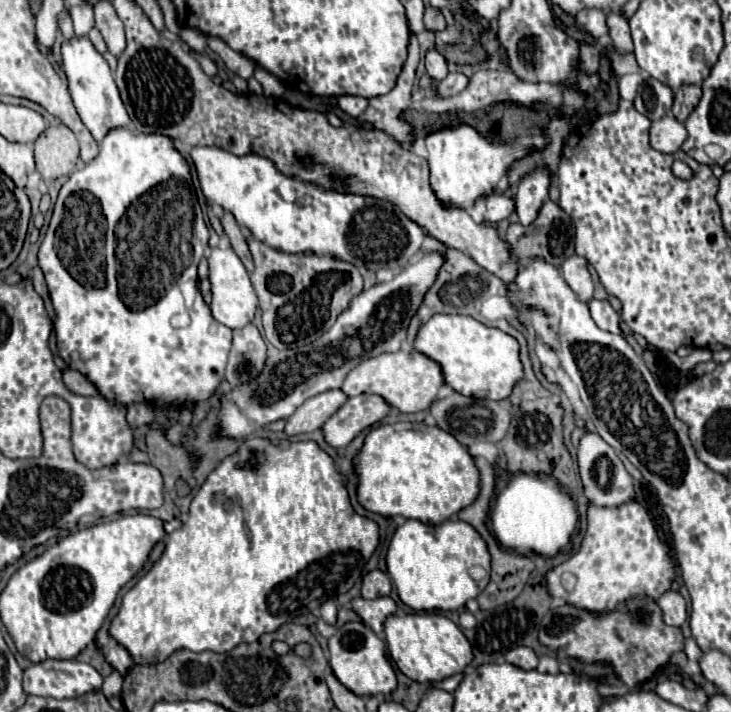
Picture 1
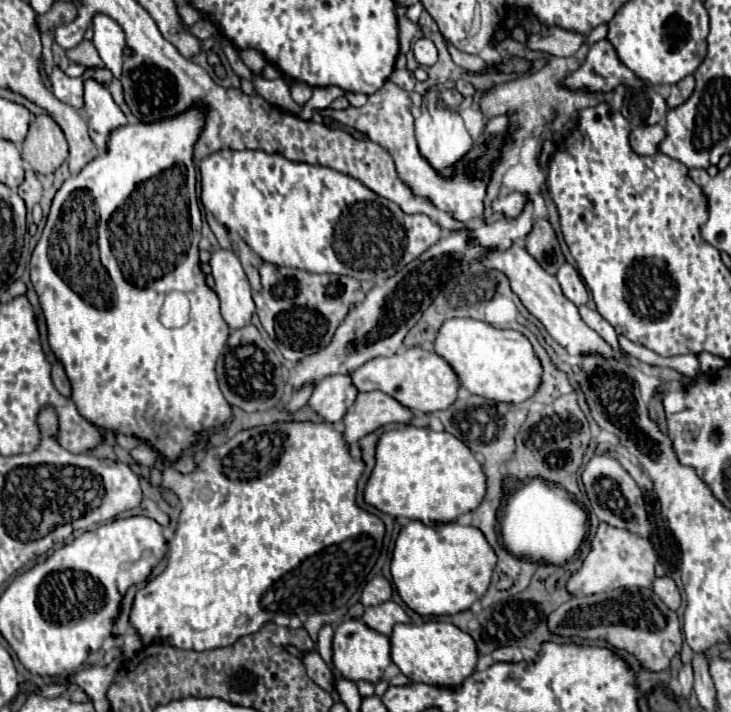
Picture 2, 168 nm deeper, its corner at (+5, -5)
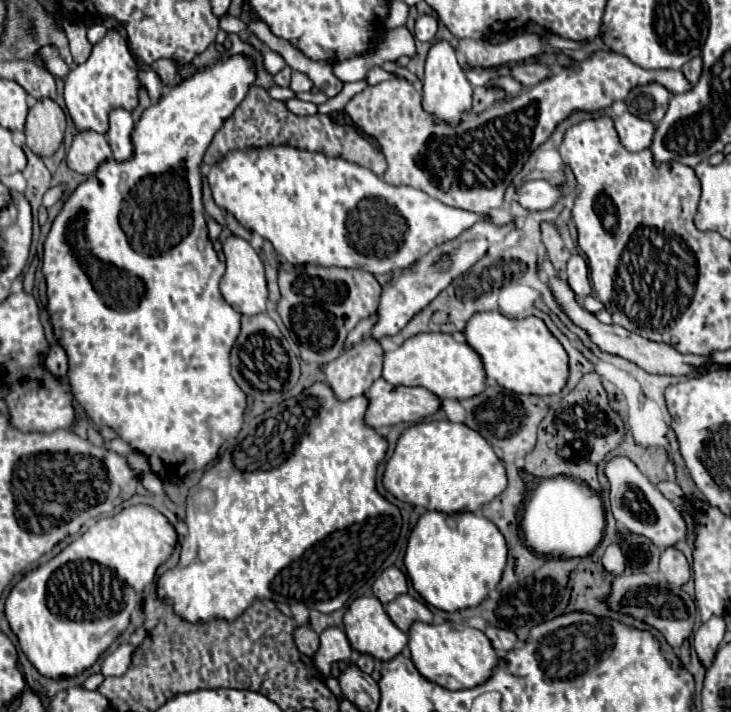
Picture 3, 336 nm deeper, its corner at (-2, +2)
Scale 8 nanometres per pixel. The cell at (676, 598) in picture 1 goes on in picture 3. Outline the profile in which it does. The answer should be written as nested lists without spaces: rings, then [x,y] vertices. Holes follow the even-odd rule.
[[[669,546],[661,552],[661,562],[659,562],[659,570],[663,572],[665,580],[677,586],[683,586],[689,576],[691,576],[691,566],[687,562],[687,558],[683,556],[683,552],[679,552],[677,548]]]

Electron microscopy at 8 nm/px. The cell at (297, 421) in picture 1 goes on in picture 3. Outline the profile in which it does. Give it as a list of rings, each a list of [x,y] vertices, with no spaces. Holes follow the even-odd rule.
[[[363,338],[325,366],[327,384],[339,400],[361,396],[381,376],[383,346],[375,338]]]

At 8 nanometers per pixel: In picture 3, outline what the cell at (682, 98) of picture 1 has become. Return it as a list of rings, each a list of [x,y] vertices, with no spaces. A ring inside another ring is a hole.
[[[695,56],[693,60],[689,60],[689,62],[681,68],[681,72],[685,74],[685,78],[687,78],[691,84],[695,84],[695,82],[699,80],[699,76],[701,76],[701,66],[703,66],[701,56]]]

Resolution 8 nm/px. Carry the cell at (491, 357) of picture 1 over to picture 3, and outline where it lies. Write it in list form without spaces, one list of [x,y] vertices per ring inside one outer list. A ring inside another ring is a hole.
[[[479,312],[467,322],[465,336],[471,348],[475,348],[481,356],[487,376],[511,392],[551,396],[559,394],[567,384],[567,352],[537,316],[515,320],[503,316],[501,312]]]

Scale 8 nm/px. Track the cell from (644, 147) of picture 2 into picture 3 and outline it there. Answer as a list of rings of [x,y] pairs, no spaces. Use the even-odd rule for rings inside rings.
[[[625,112],[623,116],[617,116],[613,120],[619,142],[629,150],[629,152],[639,152],[651,146],[651,136],[655,132],[653,124],[647,120],[639,120],[637,116]]]

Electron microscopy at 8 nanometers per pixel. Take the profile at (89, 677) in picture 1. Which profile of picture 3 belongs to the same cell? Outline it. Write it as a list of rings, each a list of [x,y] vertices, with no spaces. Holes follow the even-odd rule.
[[[123,642],[113,654],[109,654],[103,660],[101,672],[103,676],[123,676],[131,664],[131,656],[133,656],[133,646],[129,642]]]

